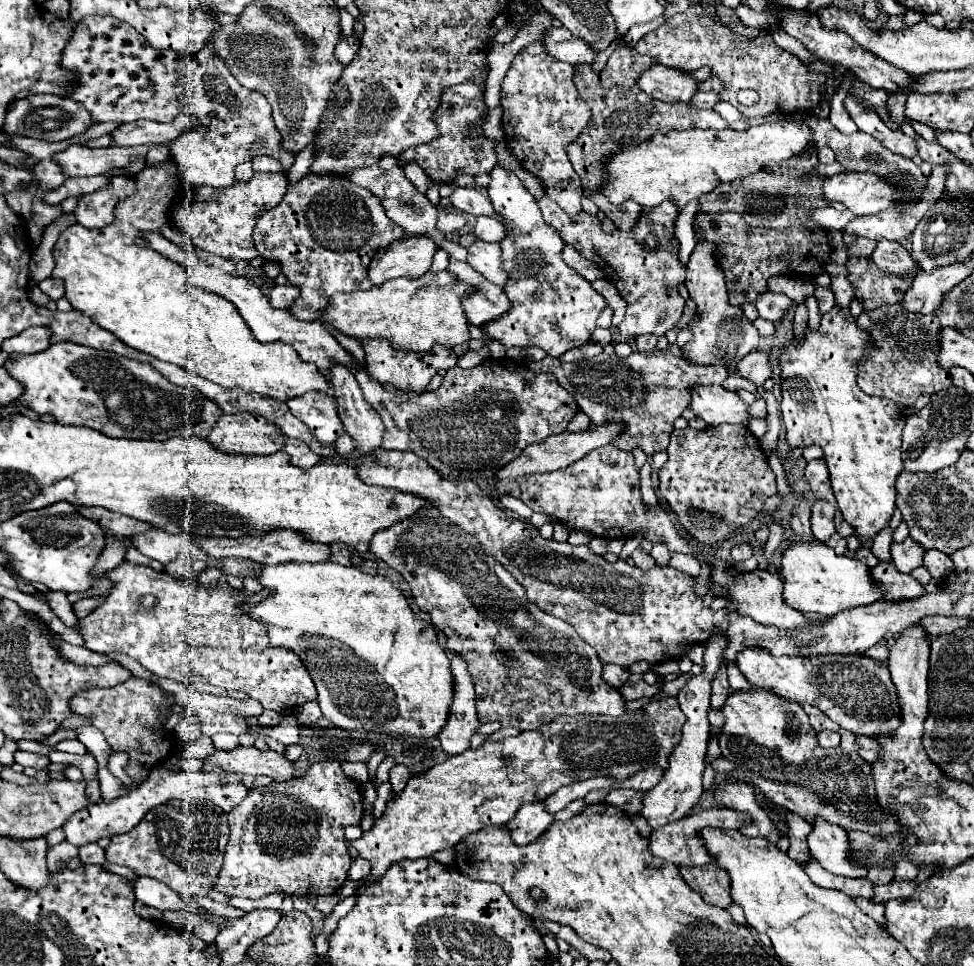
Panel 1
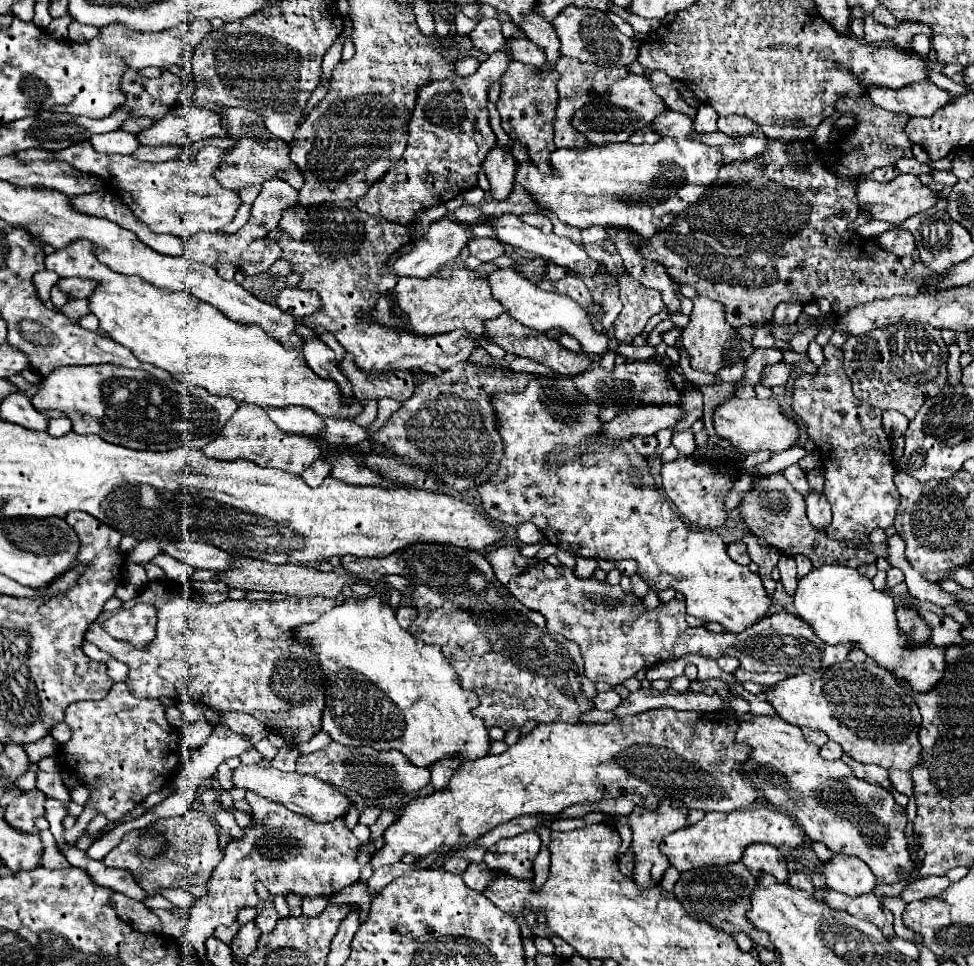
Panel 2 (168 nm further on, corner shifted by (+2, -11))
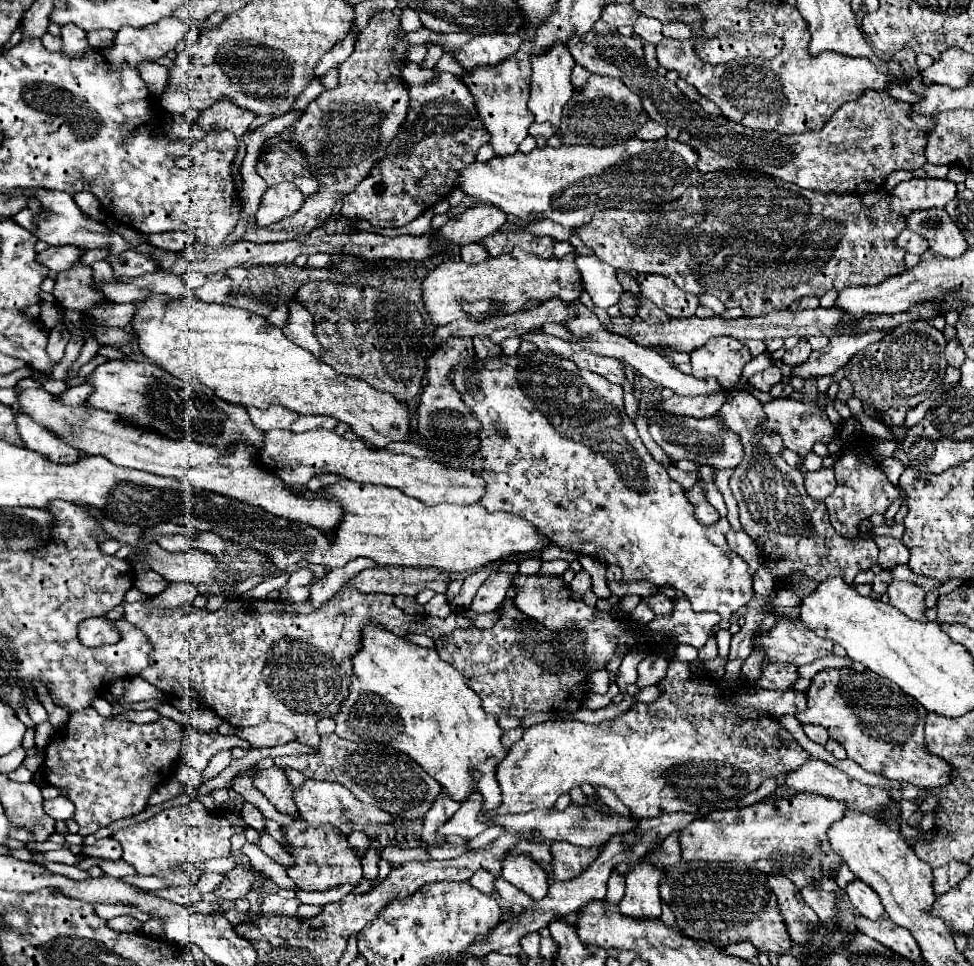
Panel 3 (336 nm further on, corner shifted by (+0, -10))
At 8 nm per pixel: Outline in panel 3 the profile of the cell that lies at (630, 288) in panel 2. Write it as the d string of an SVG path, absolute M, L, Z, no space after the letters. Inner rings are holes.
M624 294L624 296L622 296L622 302L616 304L616 306L612 306L612 308L608 310L608 316L610 316L610 318L616 318L616 316L636 318L636 300L634 300L632 296Z

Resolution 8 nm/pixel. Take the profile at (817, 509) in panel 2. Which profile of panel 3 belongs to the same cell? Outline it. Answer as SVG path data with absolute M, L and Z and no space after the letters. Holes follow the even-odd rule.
M820 468L816 472L806 472L804 480L806 480L804 482L806 484L806 492L814 500L826 500L836 488L836 478L834 478L834 470L832 468Z

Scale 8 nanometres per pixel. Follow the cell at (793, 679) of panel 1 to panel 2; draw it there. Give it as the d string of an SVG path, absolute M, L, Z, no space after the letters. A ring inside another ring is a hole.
M842 661L828 669L820 669L812 675L796 675L786 677L784 681L762 691L766 701L776 709L776 715L790 725L808 727L826 733L832 741L840 743L846 753L850 753L860 763L878 763L884 769L896 767L910 771L920 763L920 743L918 743L918 727L920 727L920 711L912 697L894 681L892 673L882 669L876 663L852 663Z

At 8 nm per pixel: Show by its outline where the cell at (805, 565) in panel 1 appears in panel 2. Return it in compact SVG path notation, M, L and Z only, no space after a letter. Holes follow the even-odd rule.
M822 565L798 579L794 609L796 615L804 619L822 641L830 645L856 643L856 647L872 657L880 667L906 679L918 693L932 689L944 673L944 647L936 647L932 643L908 645L896 625L892 597L884 595L884 591L876 591L872 581L862 577L852 567Z

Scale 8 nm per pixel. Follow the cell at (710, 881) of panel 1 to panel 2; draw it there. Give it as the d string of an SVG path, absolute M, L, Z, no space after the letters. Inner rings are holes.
M738 861L720 867L702 867L702 869L684 871L674 885L674 895L684 905L684 909L688 909L692 917L704 919L710 925L728 931L730 935L744 931L756 941L756 945L768 947L770 943L768 935L752 927L752 923L746 919L746 911L750 909L750 893L754 885L756 885L756 877L752 877L752 873Z

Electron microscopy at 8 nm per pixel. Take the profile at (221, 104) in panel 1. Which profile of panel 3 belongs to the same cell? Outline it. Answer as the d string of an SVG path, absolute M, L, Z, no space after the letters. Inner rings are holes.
M278 142L256 166L256 172L266 180L268 186L278 186L280 182L294 182L304 196L318 192L318 180L312 176L306 158L296 152L290 142Z

